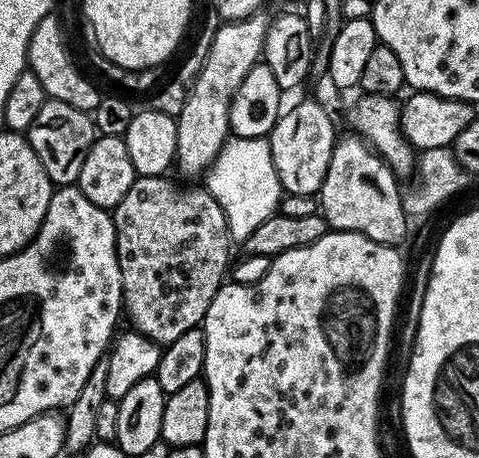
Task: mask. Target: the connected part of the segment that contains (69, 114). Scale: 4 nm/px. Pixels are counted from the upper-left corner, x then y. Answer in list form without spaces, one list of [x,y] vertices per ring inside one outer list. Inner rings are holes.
[[[46,99],[43,110],[39,110],[35,122],[31,122],[27,139],[31,150],[39,154],[49,181],[54,186],[73,186],[79,178],[79,170],[83,170],[83,158],[87,158],[87,150],[91,150],[95,139],[93,117],[75,106],[67,106],[62,100]]]

